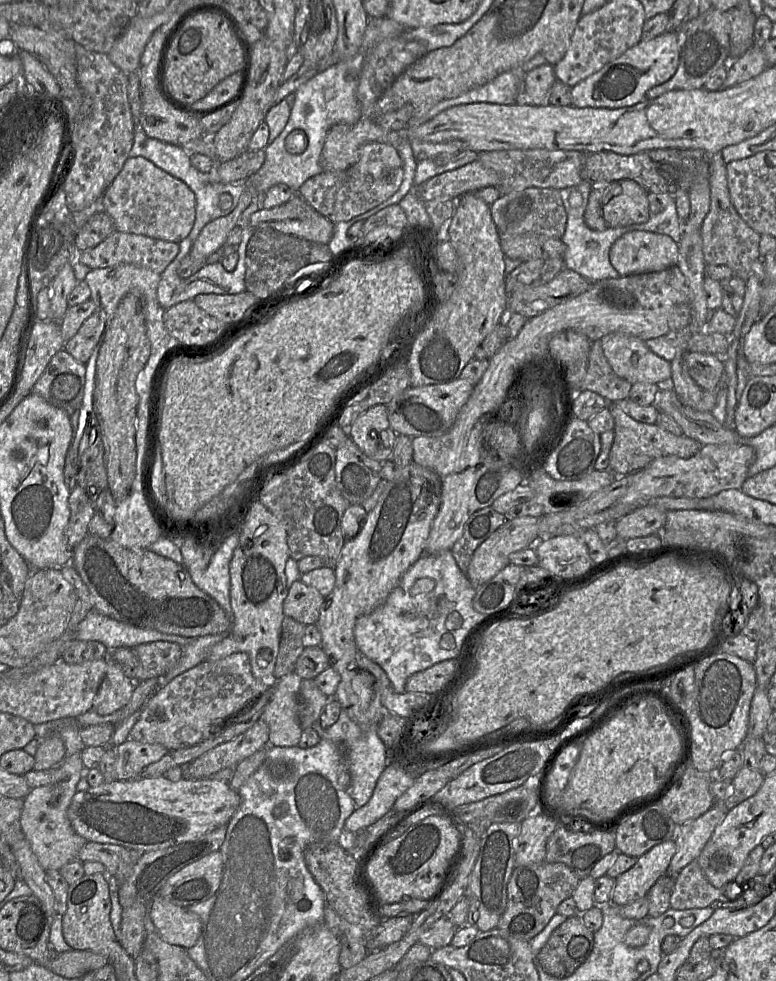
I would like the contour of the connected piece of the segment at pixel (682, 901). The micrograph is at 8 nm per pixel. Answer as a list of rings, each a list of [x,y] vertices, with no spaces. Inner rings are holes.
[[[697,860],[686,865],[675,878],[670,908],[684,910],[706,908],[724,899],[724,887],[714,887],[706,878]]]

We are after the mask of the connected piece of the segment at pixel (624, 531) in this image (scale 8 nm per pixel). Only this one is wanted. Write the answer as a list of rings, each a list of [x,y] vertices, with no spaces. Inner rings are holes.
[[[656,506],[639,507],[616,521],[618,537],[629,540],[657,534],[664,527],[667,511]]]

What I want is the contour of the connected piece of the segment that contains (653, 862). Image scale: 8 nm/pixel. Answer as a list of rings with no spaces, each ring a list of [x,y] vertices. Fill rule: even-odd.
[[[668,840],[638,857],[634,866],[615,878],[611,903],[624,906],[646,897],[655,882],[667,872],[675,852],[675,841]]]

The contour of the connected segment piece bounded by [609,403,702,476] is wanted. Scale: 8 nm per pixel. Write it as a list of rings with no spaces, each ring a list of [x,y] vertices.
[[[609,403],[609,409],[614,419],[614,440],[609,454],[609,469],[615,476],[624,476],[636,472],[656,458],[674,455],[680,458],[690,458],[701,448],[697,440],[683,434],[674,435],[657,424],[638,422],[628,416],[617,403]]]

